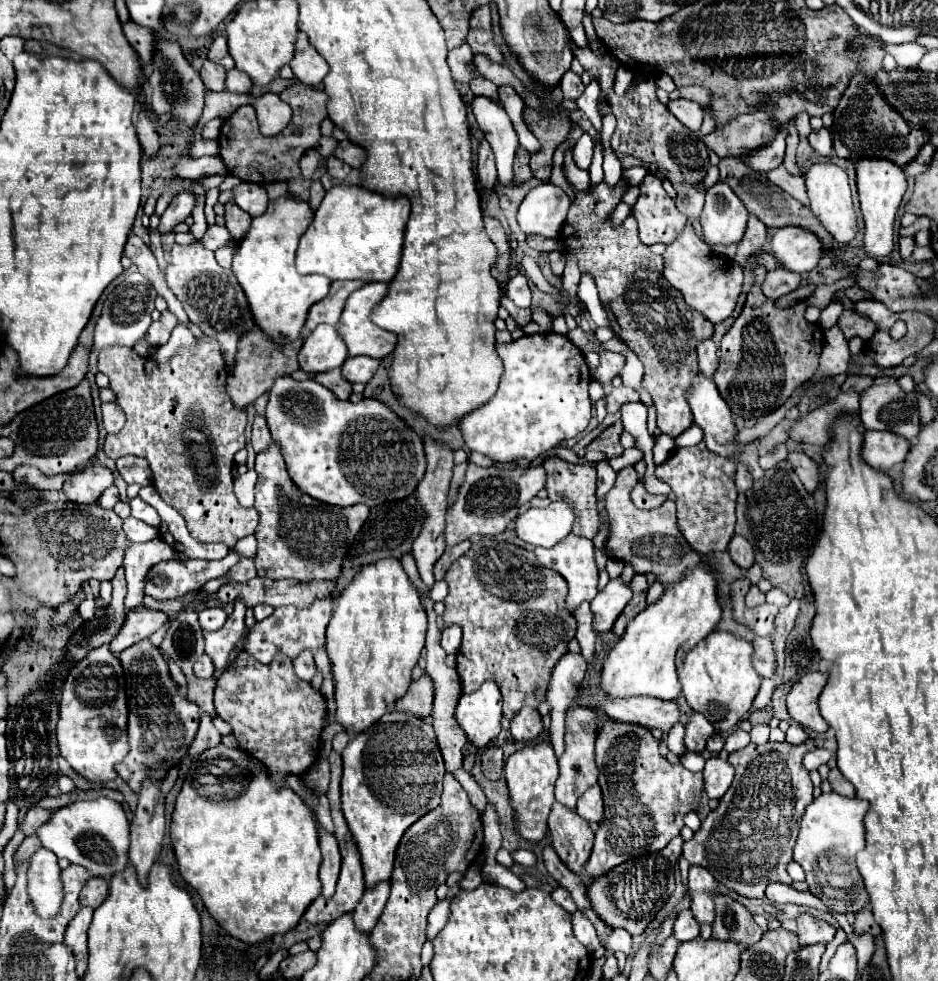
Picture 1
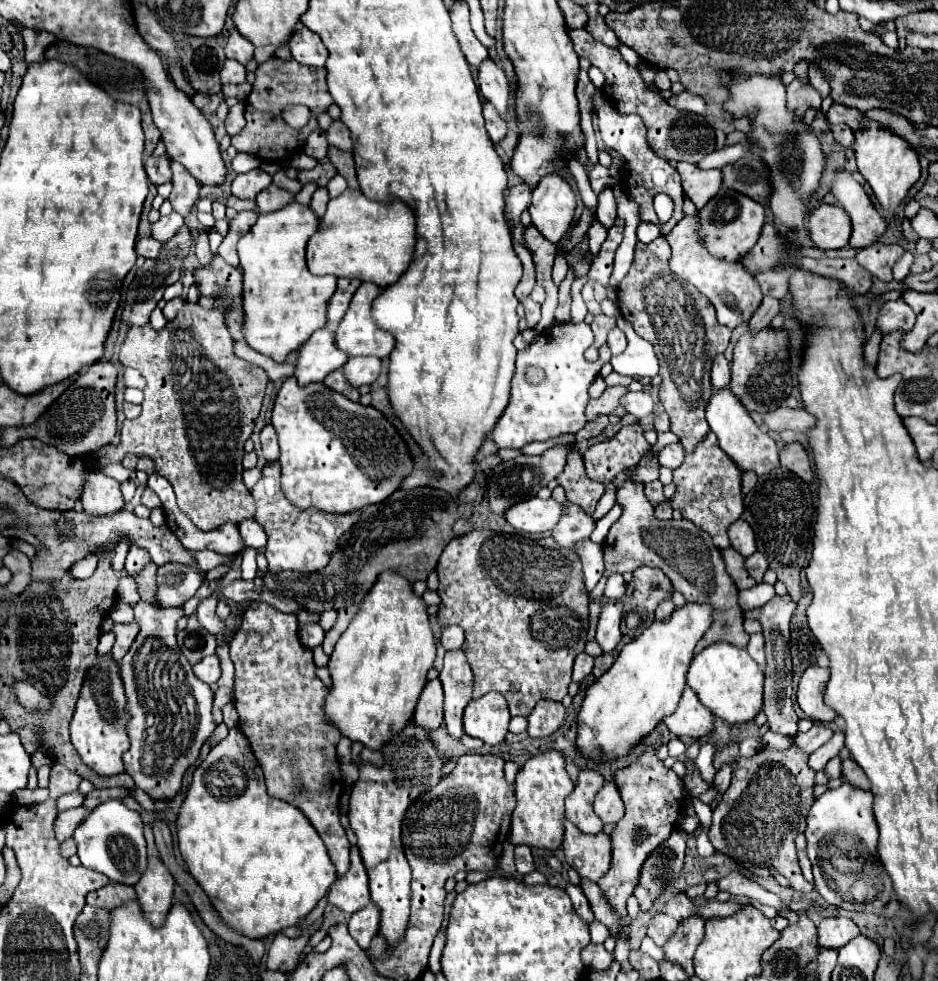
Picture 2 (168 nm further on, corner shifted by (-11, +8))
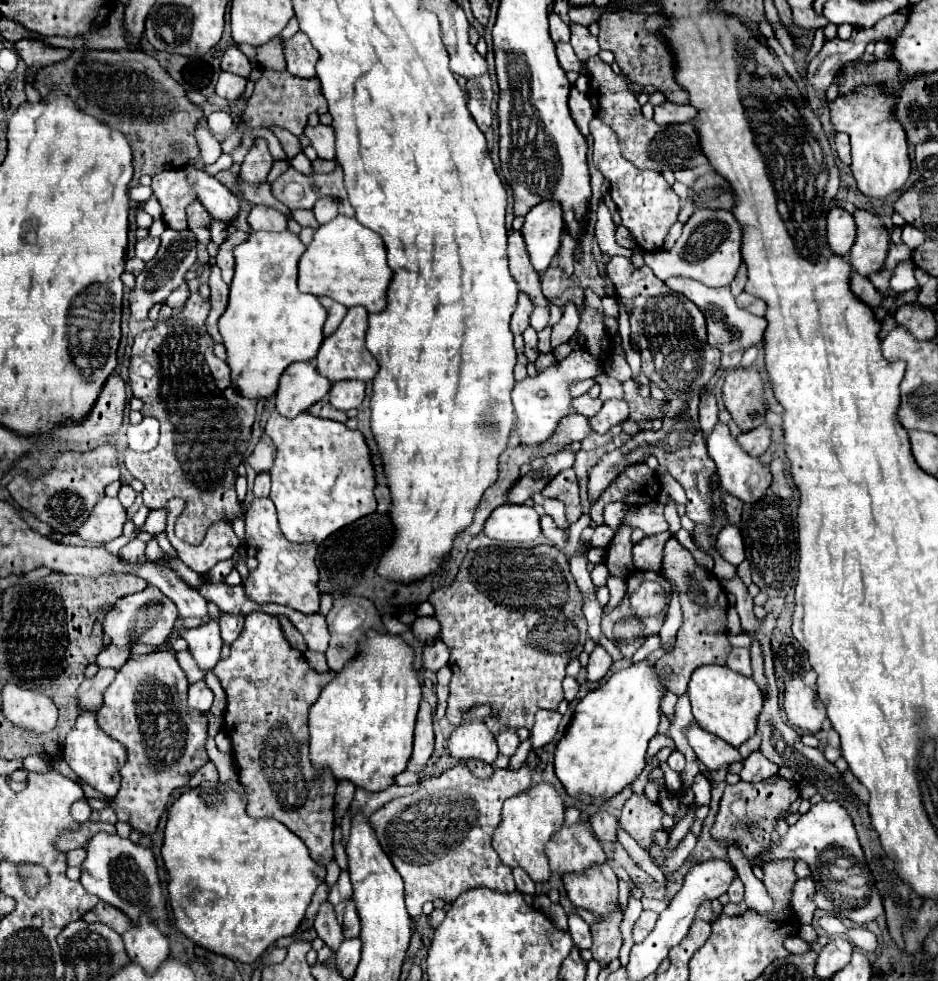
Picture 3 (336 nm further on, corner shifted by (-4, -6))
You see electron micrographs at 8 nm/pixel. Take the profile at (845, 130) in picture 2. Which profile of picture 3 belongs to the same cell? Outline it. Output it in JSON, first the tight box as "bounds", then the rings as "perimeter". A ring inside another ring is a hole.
{"bounds":[835,134,851,164],"perimeter":[[[835,134],[835,150],[837,156],[843,164],[851,164],[851,154],[849,154],[849,136],[847,134]]]}

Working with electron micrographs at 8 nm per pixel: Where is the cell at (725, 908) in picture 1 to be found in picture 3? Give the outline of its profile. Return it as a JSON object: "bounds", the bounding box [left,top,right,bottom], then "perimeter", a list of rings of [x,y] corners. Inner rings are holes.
{"bounds":[785,936,809,954],"perimeter":[[[789,936],[789,938],[785,938],[785,948],[791,954],[805,954],[809,950],[809,942],[801,940],[799,936]]]}

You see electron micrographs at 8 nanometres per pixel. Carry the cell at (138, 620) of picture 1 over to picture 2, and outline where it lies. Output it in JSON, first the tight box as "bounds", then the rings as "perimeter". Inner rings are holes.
{"bounds":[110,622,138,662],"perimeter":[[[132,622],[132,624],[114,624],[112,632],[116,636],[116,642],[114,642],[110,654],[116,662],[120,662],[124,658],[124,654],[128,652],[128,648],[132,646],[132,642],[138,634],[138,626],[136,626],[136,622]]]}

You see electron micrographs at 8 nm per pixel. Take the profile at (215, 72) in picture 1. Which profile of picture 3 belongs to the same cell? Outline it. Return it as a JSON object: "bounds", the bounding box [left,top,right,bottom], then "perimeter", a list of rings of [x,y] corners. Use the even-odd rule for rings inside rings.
{"bounds":[215,72,245,100],"perimeter":[[[221,72],[219,80],[217,80],[217,86],[215,86],[217,94],[225,100],[235,100],[243,94],[245,90],[245,78],[241,76],[235,76],[235,74],[229,74],[229,72]]]}

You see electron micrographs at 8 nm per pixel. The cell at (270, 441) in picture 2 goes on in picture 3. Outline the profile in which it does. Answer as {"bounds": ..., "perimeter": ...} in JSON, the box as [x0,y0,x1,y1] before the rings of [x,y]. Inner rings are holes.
{"bounds":[253,472,269,496],"perimeter":[[[267,472],[257,474],[253,494],[255,494],[255,496],[267,496],[267,494],[269,494],[269,474],[267,474]]]}

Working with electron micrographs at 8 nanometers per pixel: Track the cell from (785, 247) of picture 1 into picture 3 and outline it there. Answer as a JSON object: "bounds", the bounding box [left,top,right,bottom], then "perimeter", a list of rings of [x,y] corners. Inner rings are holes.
{"bounds":[827,208,855,256],"perimeter":[[[831,208],[827,214],[827,244],[831,252],[845,256],[855,242],[853,216],[841,208]]]}

